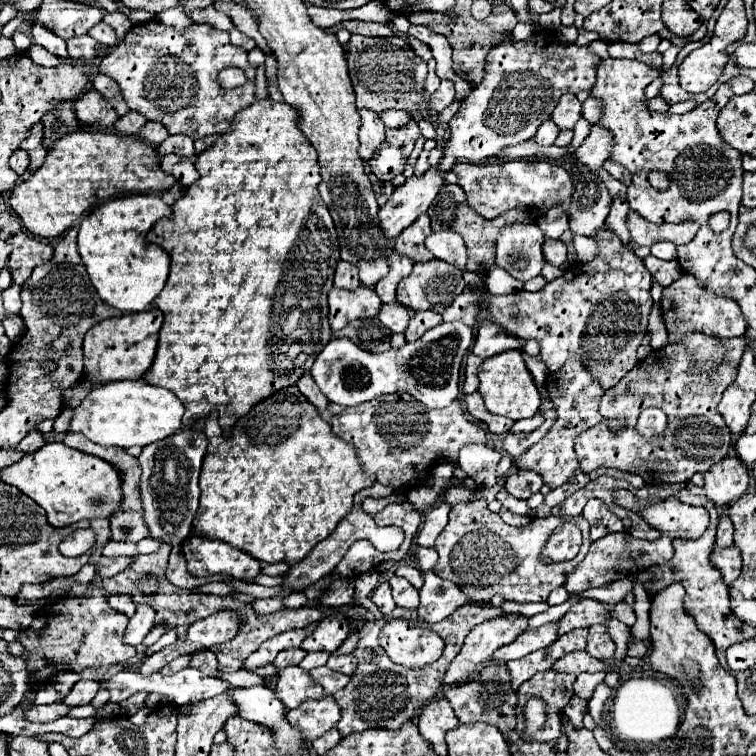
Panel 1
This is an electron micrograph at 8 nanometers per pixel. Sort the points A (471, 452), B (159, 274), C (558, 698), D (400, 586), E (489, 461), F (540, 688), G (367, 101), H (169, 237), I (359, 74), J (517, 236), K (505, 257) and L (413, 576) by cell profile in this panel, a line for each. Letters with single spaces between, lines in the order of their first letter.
A E
B
C F
D
G I
H
J K
L

